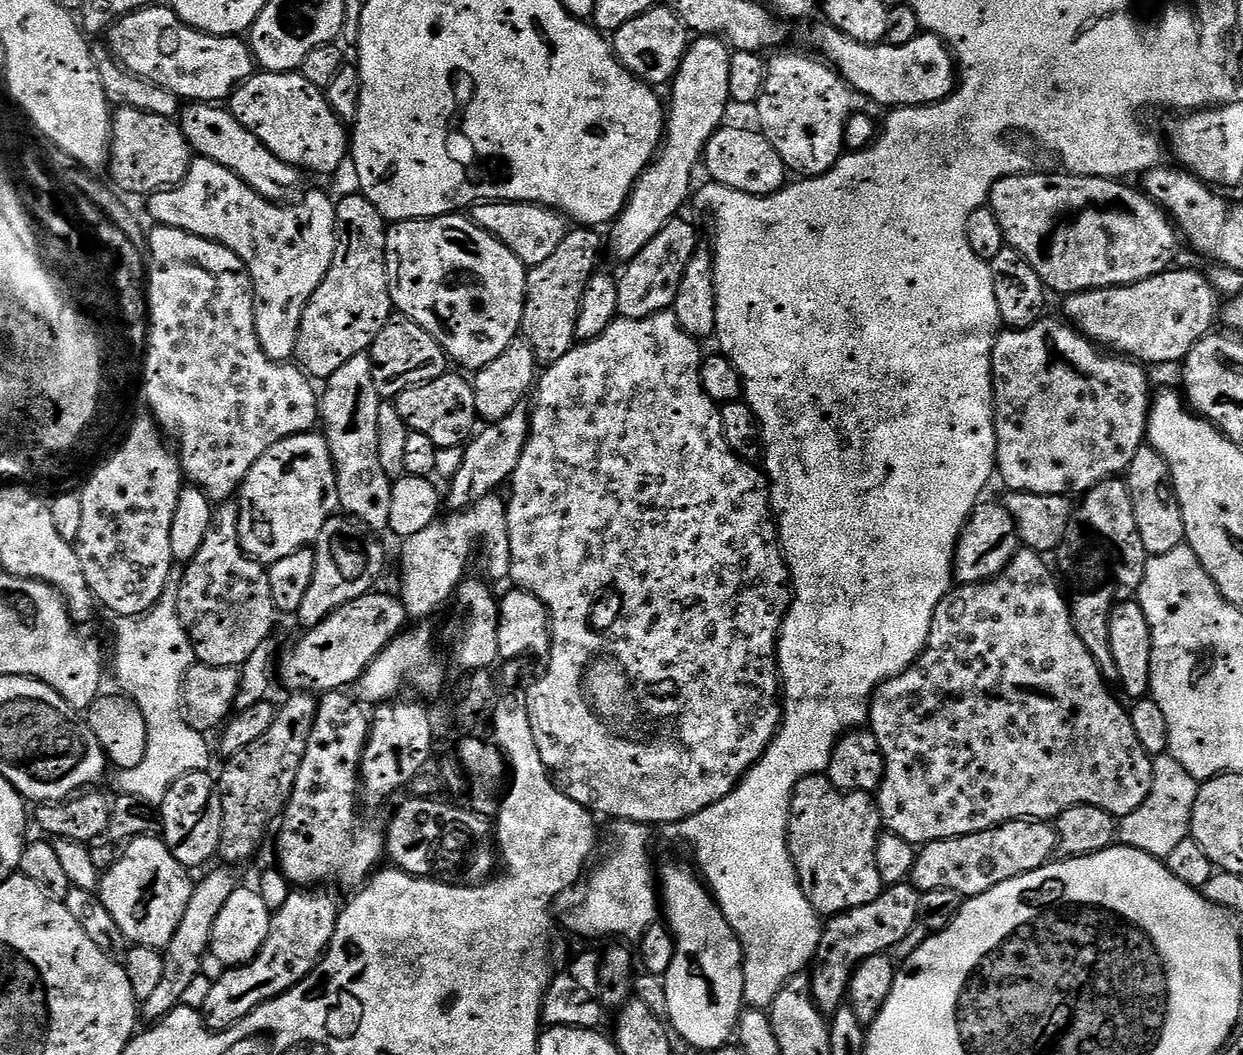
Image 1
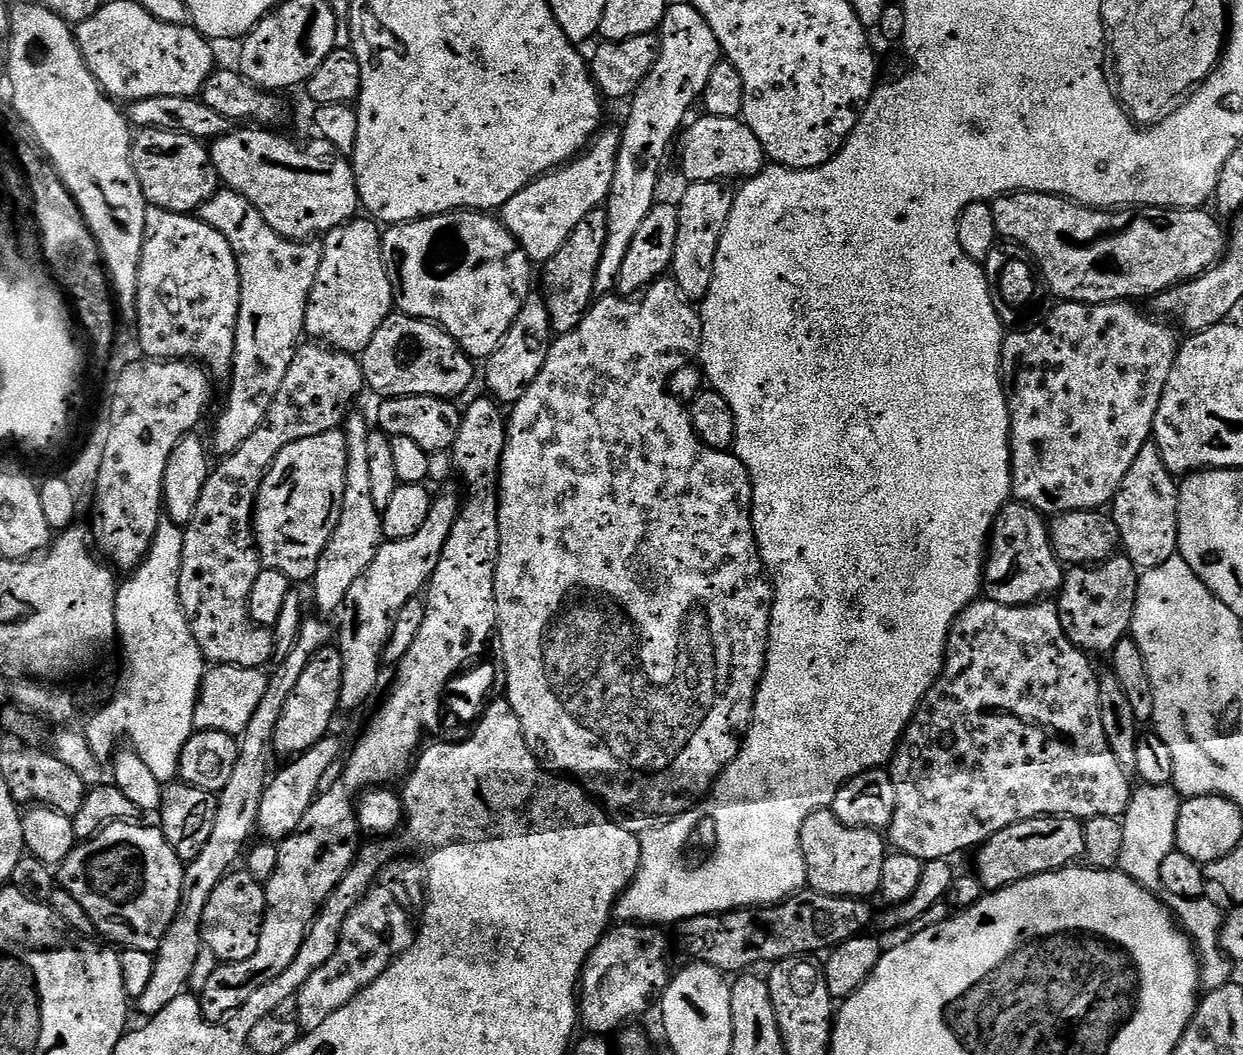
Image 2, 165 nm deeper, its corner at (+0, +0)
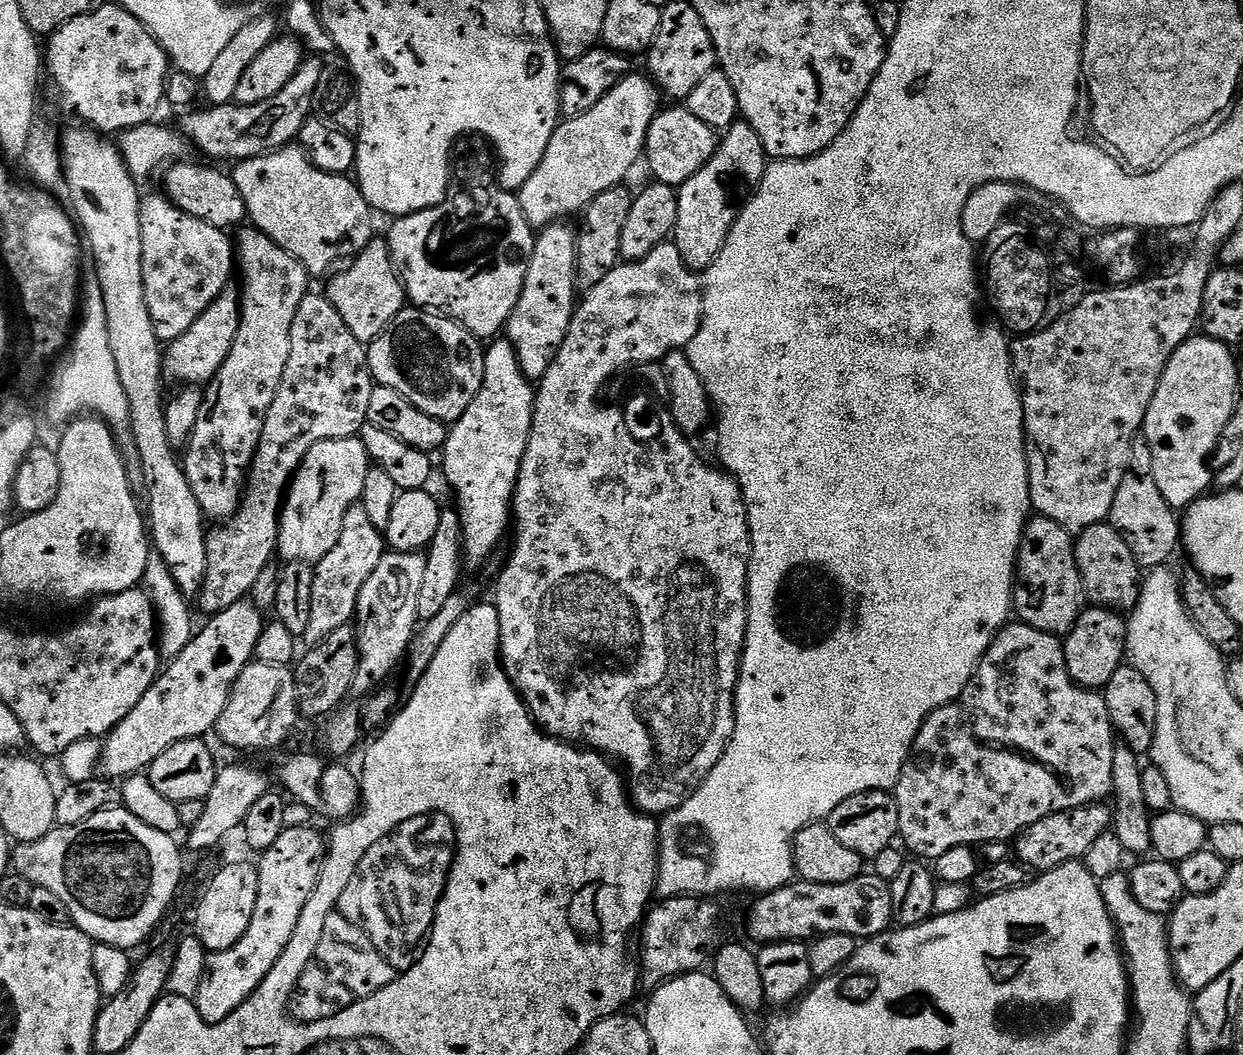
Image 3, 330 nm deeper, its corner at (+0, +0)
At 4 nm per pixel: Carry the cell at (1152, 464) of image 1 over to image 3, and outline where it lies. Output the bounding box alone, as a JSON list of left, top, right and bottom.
[1108,442,1182,570]

